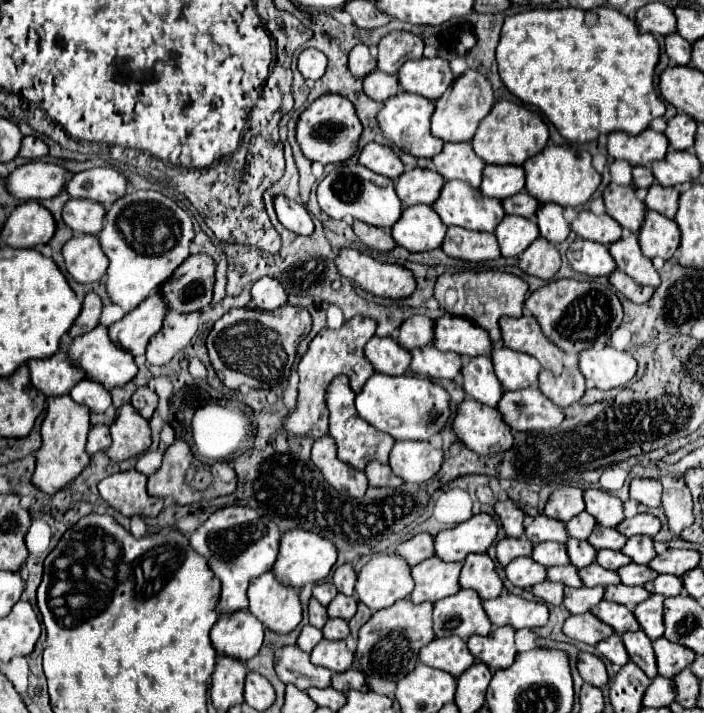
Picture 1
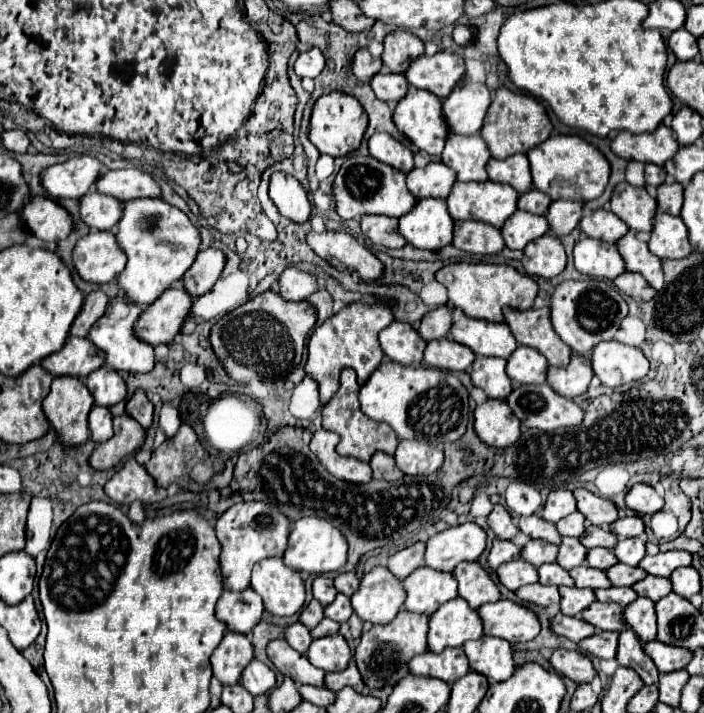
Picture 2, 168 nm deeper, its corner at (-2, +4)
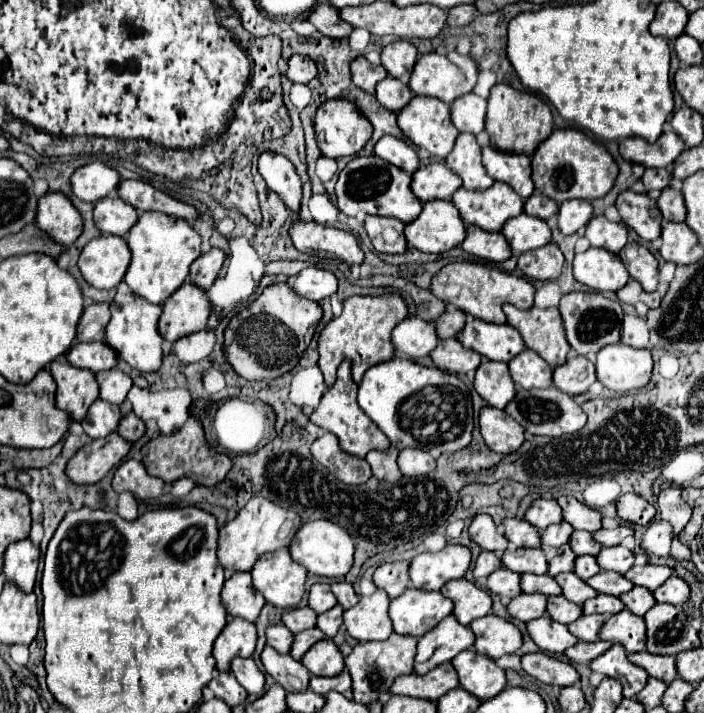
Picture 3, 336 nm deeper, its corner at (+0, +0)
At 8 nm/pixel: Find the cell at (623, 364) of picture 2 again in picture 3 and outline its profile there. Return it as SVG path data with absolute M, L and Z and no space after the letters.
M616 342L598 352L596 374L606 388L614 392L630 392L644 388L650 382L652 364L650 350L638 350Z

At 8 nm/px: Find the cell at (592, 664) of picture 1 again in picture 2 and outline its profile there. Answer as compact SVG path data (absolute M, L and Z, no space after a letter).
M554 650L550 662L558 674L568 676L578 684L592 682L592 678L598 674L592 660L578 650Z

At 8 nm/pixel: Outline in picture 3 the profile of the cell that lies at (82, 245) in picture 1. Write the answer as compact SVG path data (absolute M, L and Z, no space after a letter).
M100 236L88 242L78 260L78 268L84 280L100 290L118 286L128 266L130 248L122 236Z

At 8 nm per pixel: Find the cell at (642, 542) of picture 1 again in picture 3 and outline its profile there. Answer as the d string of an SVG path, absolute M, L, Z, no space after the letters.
M624 546L602 548L600 554L596 556L596 562L602 570L614 570L614 572L626 574L634 564L634 554L630 550L626 550Z

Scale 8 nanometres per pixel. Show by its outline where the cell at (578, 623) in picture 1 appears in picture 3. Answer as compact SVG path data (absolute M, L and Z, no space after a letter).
M540 616L532 622L526 624L528 634L532 638L532 642L544 650L544 652L552 652L552 654L560 654L566 648L570 648L572 644L576 644L578 640L568 632L566 626L556 624L554 620L548 620L548 616Z

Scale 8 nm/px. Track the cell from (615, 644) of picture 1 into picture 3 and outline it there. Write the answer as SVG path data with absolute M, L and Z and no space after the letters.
M578 642L574 646L570 646L564 654L572 660L572 662L584 662L590 664L594 658L598 658L600 654L606 652L606 648L612 646L610 642Z

